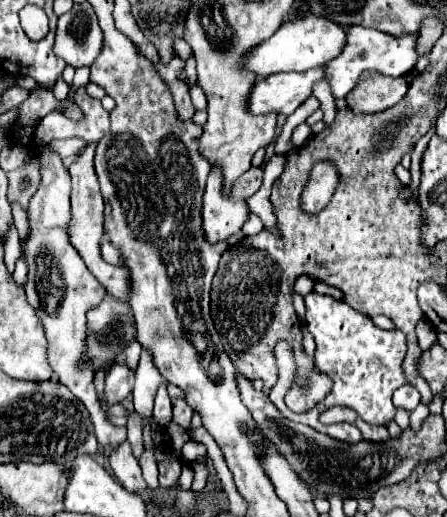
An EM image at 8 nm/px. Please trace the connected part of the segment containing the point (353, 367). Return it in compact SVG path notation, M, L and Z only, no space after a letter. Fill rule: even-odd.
M310 292L304 300L306 300L306 326L316 340L314 366L320 374L326 374L334 382L334 388L314 408L302 413L290 411L284 402L284 392L288 390L289 381L293 379L295 358L290 344L280 341L274 349L279 376L276 386L269 394L272 404L288 420L309 425L324 434L326 434L324 427L318 418L328 406L345 405L340 400L360 400L356 407L348 408L352 408L356 412L358 410L358 414L364 420L368 420L370 424L386 426L388 422L392 422L394 414L396 414L396 406L392 404L392 392L396 388L400 388L402 384L408 384L408 380L402 372L402 360L406 354L406 338L402 336L402 332L398 332L398 330L384 332L384 330L376 328L368 316L360 316L360 312L352 310L344 300L336 300L332 296Z

